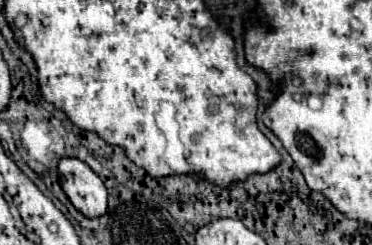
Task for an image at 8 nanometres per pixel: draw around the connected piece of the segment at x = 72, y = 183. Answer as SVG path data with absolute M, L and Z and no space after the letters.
M62 158L58 174L64 194L78 212L88 218L100 218L106 214L106 186L88 164L78 158Z

